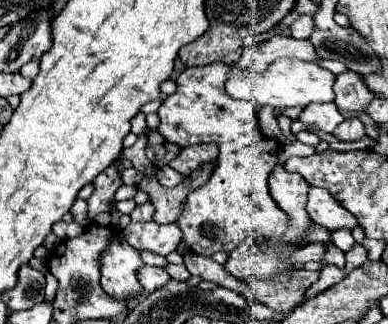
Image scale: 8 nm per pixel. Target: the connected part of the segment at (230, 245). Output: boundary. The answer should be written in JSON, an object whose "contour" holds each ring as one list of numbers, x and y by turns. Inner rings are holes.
{"contour":[[224,62,186,68,176,80,176,92,170,94,158,110,158,132,168,142,176,142,180,146,216,142,220,146,218,164,212,178,188,194,186,208,178,218,184,244,200,256,230,252,246,238,256,238,260,244,272,244,282,240,288,230,288,214,278,208,268,192,268,176,276,166,278,142,260,132,257,104,228,98,224,90,226,78,228,64]]}

